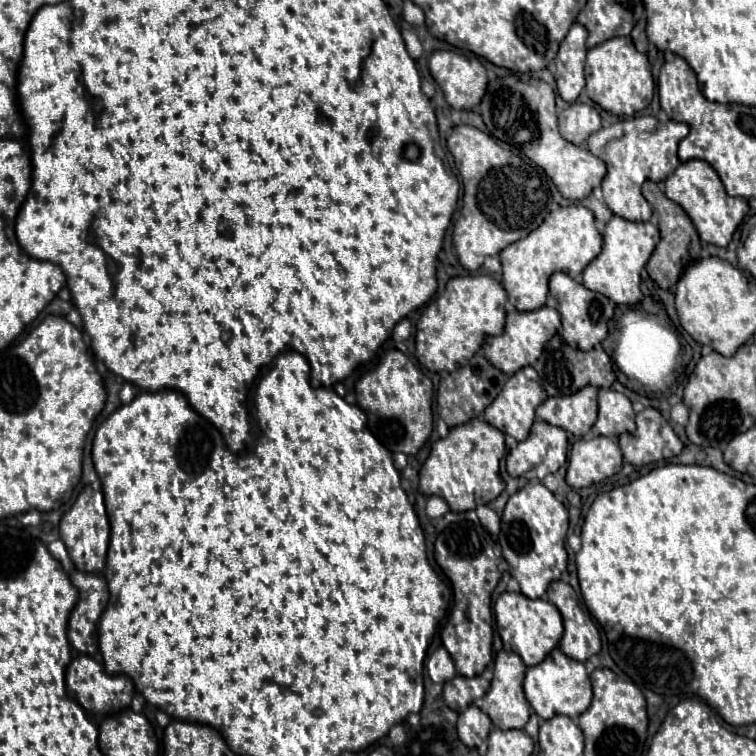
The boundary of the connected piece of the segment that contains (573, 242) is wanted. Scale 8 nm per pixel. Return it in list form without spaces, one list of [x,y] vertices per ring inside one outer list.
[[[567,206],[551,212],[545,222],[527,238],[509,244],[501,252],[503,288],[517,310],[537,310],[547,302],[547,282],[551,274],[565,272],[577,278],[585,266],[601,252],[601,234],[595,228],[593,212],[585,206]]]

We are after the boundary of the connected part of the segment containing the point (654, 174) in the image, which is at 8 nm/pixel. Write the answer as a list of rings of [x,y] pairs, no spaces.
[[[634,115],[619,119],[609,128],[601,128],[597,134],[589,136],[589,152],[607,164],[607,176],[601,190],[613,214],[631,222],[647,222],[651,218],[651,206],[643,198],[641,186],[645,180],[663,182],[673,172],[671,158],[677,156],[677,146],[687,134],[689,126],[685,122],[661,122],[655,116]]]

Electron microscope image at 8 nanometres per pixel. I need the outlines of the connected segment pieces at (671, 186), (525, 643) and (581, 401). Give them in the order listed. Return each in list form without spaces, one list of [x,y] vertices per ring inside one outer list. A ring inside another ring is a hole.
[[[705,160],[681,162],[675,168],[675,172],[665,180],[665,196],[669,200],[677,202],[687,212],[687,216],[695,224],[701,240],[717,244],[717,246],[727,246],[729,244],[735,228],[741,224],[743,216],[749,210],[747,200],[727,196],[717,172]]]
[[[503,592],[497,600],[495,600],[495,620],[497,620],[497,632],[501,636],[501,640],[509,642],[509,646],[513,646],[517,650],[517,654],[521,656],[521,660],[527,666],[537,666],[537,662],[541,662],[549,650],[553,650],[563,634],[563,620],[559,610],[537,598],[525,598],[519,592]]]
[[[585,386],[571,396],[547,398],[537,408],[537,416],[547,424],[571,432],[575,438],[583,438],[597,420],[597,388]]]

